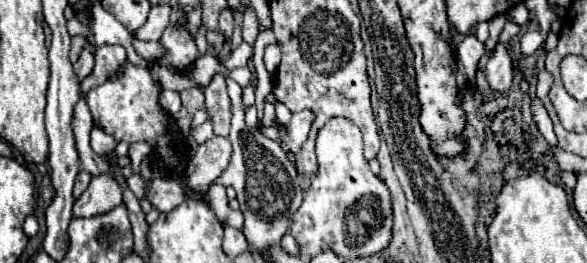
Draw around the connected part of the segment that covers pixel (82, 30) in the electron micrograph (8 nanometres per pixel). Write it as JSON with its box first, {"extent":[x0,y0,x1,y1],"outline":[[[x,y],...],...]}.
{"extent":[67,17,94,46],"outline":[[[75,17],[67,21],[67,29],[71,36],[81,35],[85,37],[92,46],[94,46],[94,39],[91,28],[83,25]]]}

